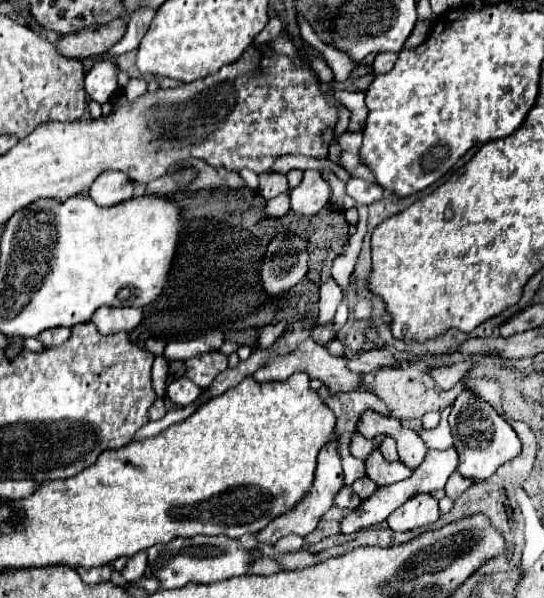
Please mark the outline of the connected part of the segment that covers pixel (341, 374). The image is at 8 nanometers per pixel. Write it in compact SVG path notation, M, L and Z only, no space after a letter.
M307 339L305 343L301 343L295 351L287 353L287 355L275 355L271 353L267 363L263 367L259 367L253 375L249 375L251 379L263 383L263 381L285 381L287 377L291 377L293 373L297 371L305 371L309 377L315 377L315 379L321 379L331 391L335 393L343 393L343 391L355 391L357 385L359 385L359 373L353 373L347 369L347 361L343 357L335 357L331 355L323 345L315 343L313 339Z

